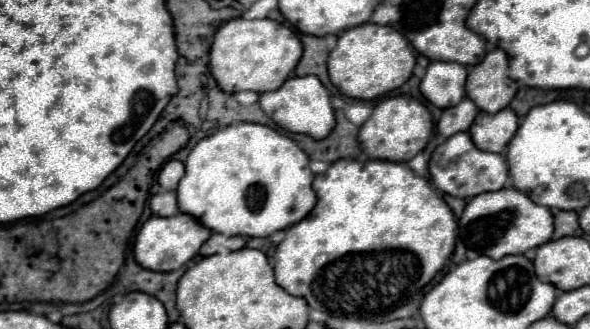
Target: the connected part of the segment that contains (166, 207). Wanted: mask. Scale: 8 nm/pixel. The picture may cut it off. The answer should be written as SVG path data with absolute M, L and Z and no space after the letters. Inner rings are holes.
M165 191L165 193L153 195L149 199L149 205L151 205L153 215L159 215L159 217L171 217L171 215L177 215L179 213L177 197L175 197L173 191Z

